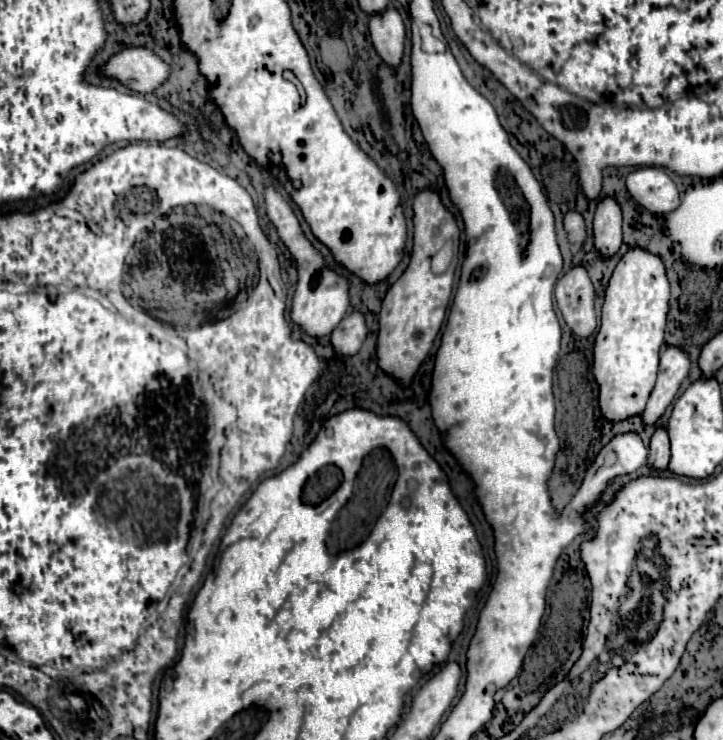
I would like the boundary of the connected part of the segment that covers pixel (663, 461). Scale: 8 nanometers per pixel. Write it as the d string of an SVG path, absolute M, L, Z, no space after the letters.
M660 426L654 430L654 434L650 438L648 464L654 466L656 470L666 470L668 460L670 460L670 440L668 440L666 426Z

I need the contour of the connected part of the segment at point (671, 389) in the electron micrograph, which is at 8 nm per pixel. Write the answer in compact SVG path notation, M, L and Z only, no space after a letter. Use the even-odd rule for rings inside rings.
M666 346L660 352L660 372L656 386L648 398L646 410L642 412L642 418L646 424L654 424L668 404L674 400L680 384L690 372L690 356L680 346Z

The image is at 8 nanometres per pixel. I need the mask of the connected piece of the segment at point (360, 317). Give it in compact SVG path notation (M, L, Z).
M352 312L352 314L344 316L342 322L338 324L338 328L330 334L330 342L340 354L352 356L360 350L366 334L368 334L368 328L366 328L364 314Z

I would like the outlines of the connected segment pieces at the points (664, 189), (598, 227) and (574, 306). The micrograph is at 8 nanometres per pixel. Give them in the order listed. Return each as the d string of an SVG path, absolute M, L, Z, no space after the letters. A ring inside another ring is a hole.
M639 167L628 174L626 184L632 198L654 214L672 212L680 204L678 188L663 167Z
M604 196L596 206L594 216L594 244L598 252L608 258L620 250L622 244L622 210L620 204Z
M574 266L556 284L556 302L562 310L564 322L574 334L588 338L598 330L598 318L594 312L594 286L584 266Z

